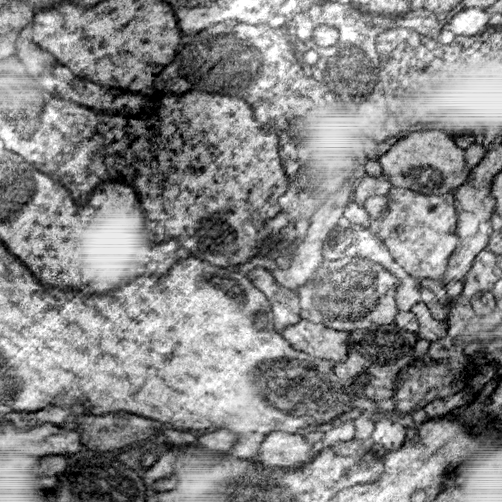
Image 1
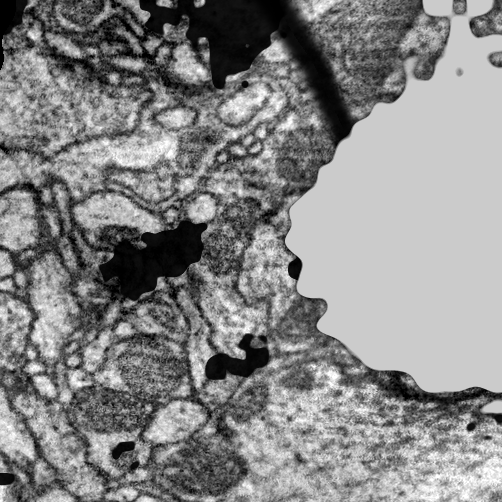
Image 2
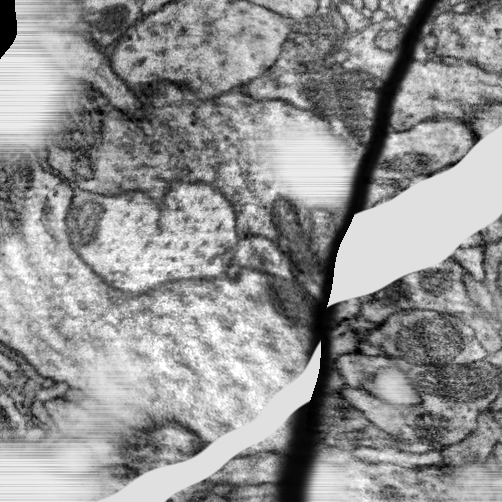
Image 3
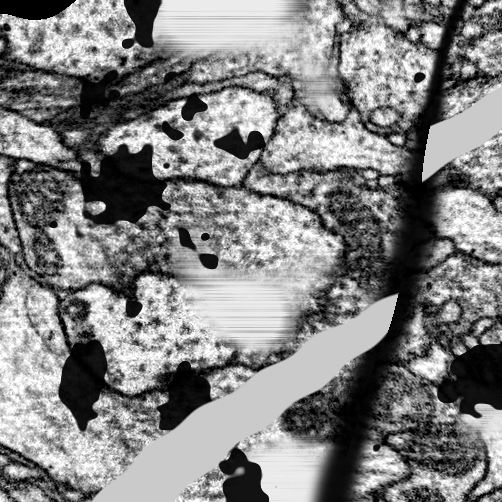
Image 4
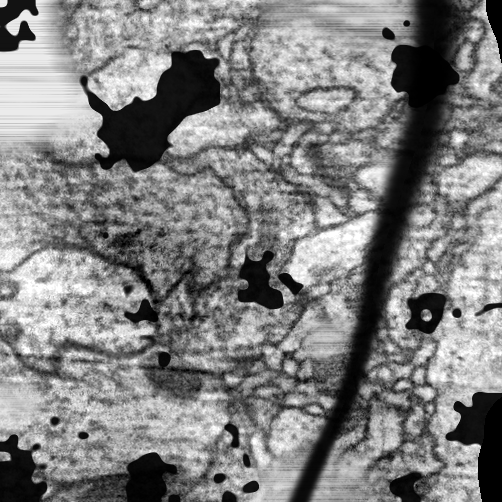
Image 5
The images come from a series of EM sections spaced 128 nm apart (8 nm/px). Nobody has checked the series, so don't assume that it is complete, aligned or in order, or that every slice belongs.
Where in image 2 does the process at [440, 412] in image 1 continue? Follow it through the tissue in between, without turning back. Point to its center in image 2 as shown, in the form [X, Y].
[42, 476]

